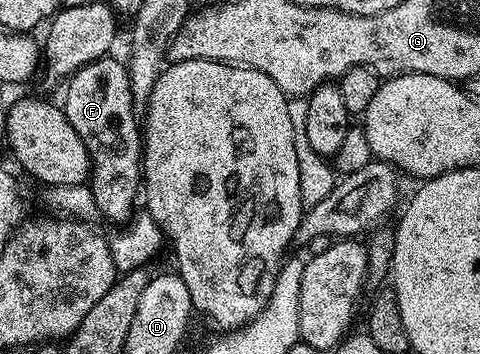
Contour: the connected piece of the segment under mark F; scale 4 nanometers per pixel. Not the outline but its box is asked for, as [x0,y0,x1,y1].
[61,55,143,226]

